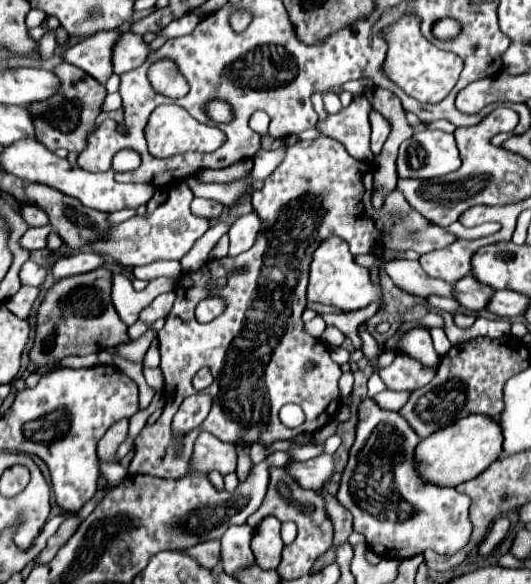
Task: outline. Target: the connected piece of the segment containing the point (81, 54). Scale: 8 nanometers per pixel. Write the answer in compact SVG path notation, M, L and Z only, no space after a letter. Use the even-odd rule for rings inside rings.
M113 30L113 32L97 32L97 36L89 36L85 40L79 40L73 46L67 46L59 52L59 56L85 70L87 74L91 74L97 82L105 84L107 78L113 74L111 68L111 48L117 40L121 32Z

